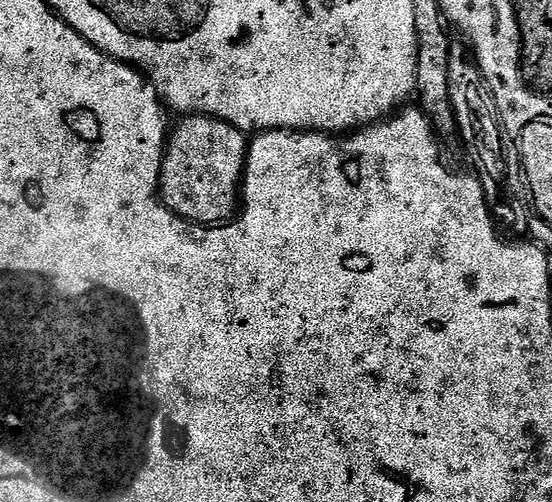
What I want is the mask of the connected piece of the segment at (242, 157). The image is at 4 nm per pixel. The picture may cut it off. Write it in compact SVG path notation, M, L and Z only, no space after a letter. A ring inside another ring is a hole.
M203 114L188 115L180 121L165 146L159 198L186 221L209 227L226 223L235 216L240 203L248 157L247 136L232 124Z

